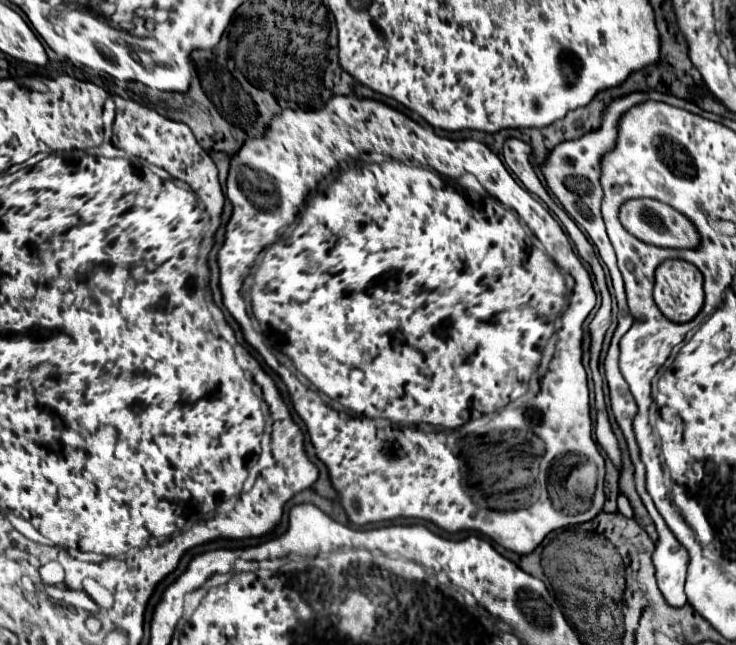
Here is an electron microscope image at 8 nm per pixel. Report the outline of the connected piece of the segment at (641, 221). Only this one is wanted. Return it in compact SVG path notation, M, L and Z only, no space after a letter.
M647 198L627 200L619 210L619 222L629 234L633 234L645 244L653 244L661 248L695 248L699 244L699 234L695 226L683 214L657 200L647 200Z

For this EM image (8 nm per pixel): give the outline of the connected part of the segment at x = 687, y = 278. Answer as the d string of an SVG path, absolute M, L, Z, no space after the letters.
M665 260L655 271L653 298L673 322L693 320L703 306L703 274L687 260Z

